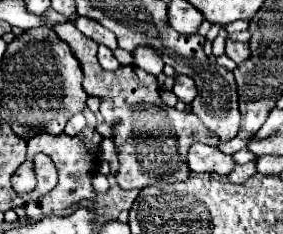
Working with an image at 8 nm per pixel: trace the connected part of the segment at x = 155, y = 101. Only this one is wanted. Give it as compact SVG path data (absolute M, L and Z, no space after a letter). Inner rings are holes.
M71 22L55 24L55 34L71 46L81 70L83 88L89 96L101 98L101 114L105 122L113 126L113 142L119 148L121 174L117 174L117 184L125 190L145 188L155 182L181 182L189 178L187 150L195 142L217 146L219 138L209 136L209 130L199 122L193 112L181 112L169 108L159 98L157 78L139 70L135 64L121 66L117 72L107 72L97 62L97 44L83 36Z

